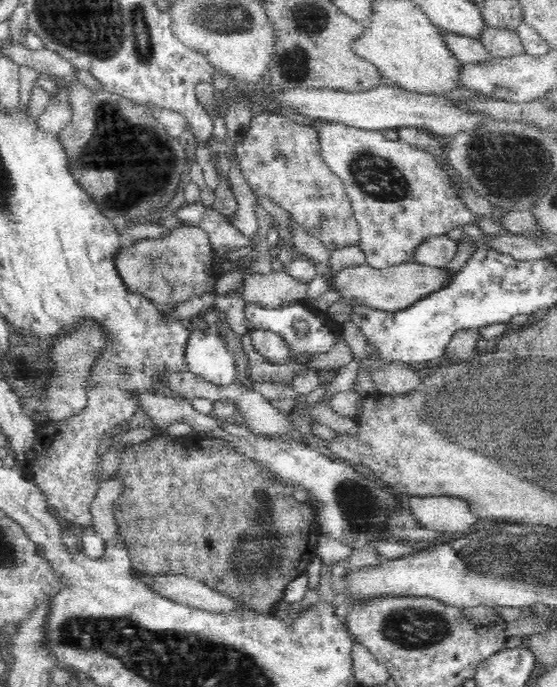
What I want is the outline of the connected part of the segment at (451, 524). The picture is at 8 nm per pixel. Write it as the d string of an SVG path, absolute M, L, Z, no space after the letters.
M412 495L409 500L412 513L424 527L444 532L474 531L480 517L472 513L470 503L449 496Z

